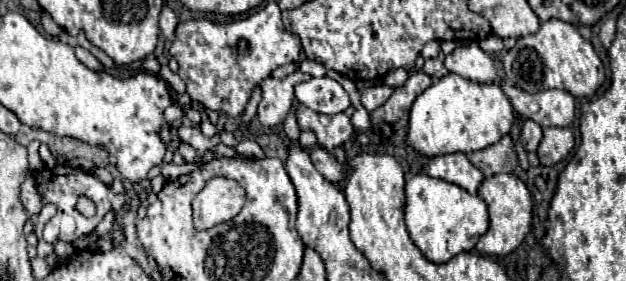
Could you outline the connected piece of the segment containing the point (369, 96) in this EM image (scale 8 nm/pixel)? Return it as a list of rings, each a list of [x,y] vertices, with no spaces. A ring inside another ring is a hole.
[[[376,84],[376,86],[372,86],[372,88],[362,90],[362,104],[364,104],[364,108],[366,108],[368,112],[372,112],[372,110],[380,108],[380,106],[388,100],[388,96],[390,96],[392,92],[394,92],[394,90],[392,90],[390,86]]]

